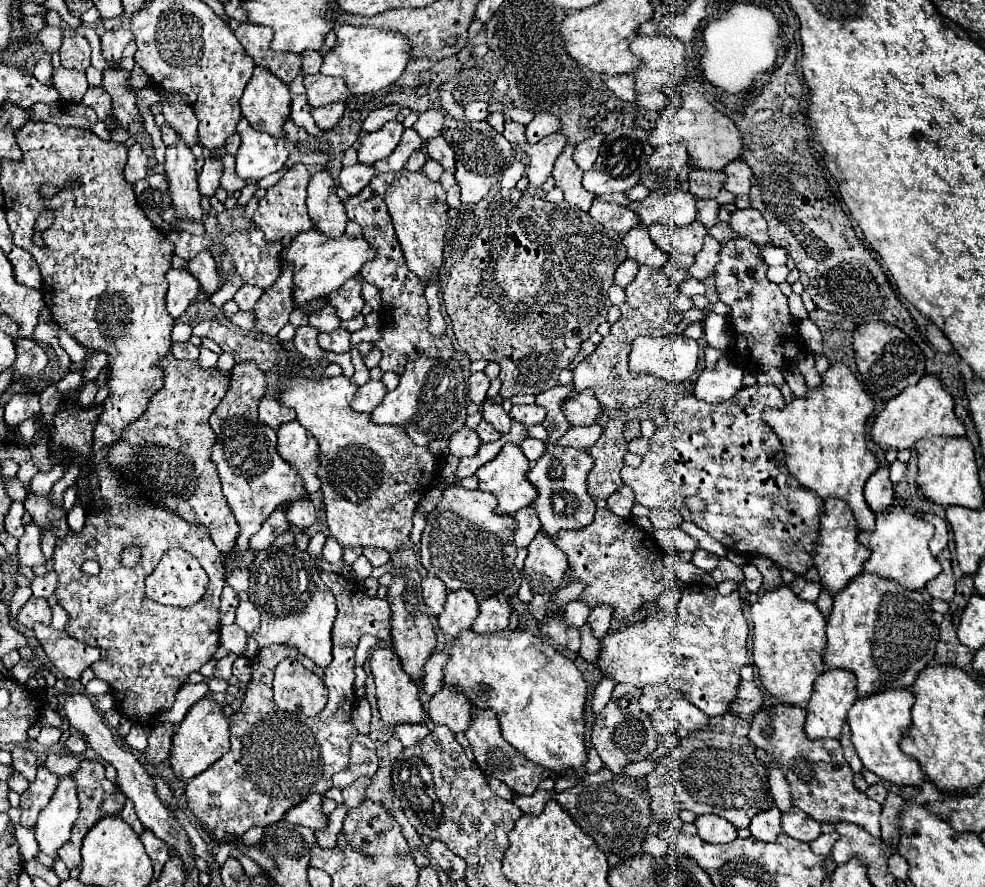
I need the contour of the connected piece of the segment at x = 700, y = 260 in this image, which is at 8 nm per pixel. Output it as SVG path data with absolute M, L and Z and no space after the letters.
M706 235L702 251L696 255L694 265L690 267L690 275L694 279L702 281L702 279L706 279L708 275L714 273L714 267L716 267L718 261L720 261L720 243L714 237Z

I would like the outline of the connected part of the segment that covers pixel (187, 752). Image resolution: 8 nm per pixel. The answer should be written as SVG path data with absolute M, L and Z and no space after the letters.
M206 695L190 707L184 721L178 725L174 741L172 741L172 751L170 751L172 769L178 779L188 781L194 775L206 771L212 763L216 763L230 749L230 729L228 729L228 719L222 707L224 707L222 703Z

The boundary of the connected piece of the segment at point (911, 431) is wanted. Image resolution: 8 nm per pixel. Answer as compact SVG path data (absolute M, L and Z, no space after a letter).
M924 375L916 385L904 389L900 395L888 399L884 409L878 413L874 427L872 427L872 439L882 447L896 447L900 449L912 449L916 441L932 435L948 435L958 437L964 435L964 423L954 413L954 399L952 395L942 387L940 379L936 375Z

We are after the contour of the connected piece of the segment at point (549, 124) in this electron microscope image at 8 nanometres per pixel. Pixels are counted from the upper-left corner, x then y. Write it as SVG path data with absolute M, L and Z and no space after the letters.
M540 111L540 113L536 113L534 119L526 125L526 137L528 137L532 143L536 143L536 141L540 141L542 137L560 131L560 127L562 127L562 121L556 119L554 113Z

